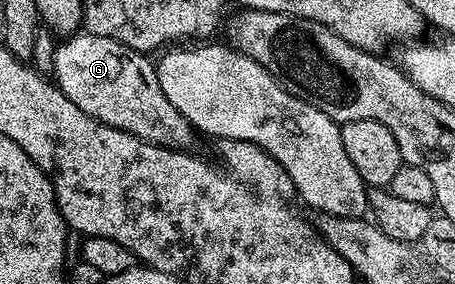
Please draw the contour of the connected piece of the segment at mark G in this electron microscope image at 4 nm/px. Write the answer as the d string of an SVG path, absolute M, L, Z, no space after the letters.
M78 32L69 40L59 41L55 45L52 78L58 90L64 92L64 96L68 96L68 100L72 100L72 104L76 104L76 108L80 108L80 112L84 112L90 118L100 120L112 128L123 130L157 146L167 146L169 150L189 151L193 147L190 145L194 142L196 131L189 120L180 116L176 108L172 108L168 96L164 96L155 63L149 62L150 60L138 50L114 42L110 38Z

